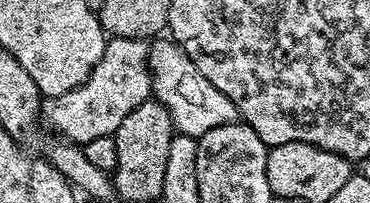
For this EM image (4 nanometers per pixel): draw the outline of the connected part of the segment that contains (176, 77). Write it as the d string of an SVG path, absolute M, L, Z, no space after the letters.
M157 39L149 47L149 71L153 75L152 96L160 105L167 107L177 133L199 138L213 127L231 124L238 120L235 103L200 73L199 67L191 63L177 42L172 39Z

